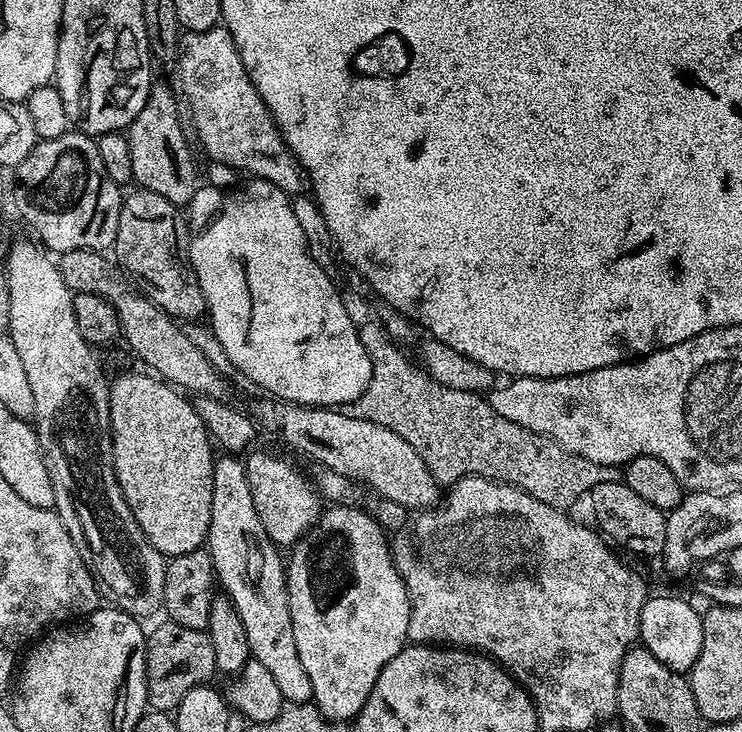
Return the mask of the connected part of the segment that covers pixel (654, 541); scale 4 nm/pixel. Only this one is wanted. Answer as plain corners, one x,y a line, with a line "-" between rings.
602,482
592,488
586,500
587,503
592,503
592,516
596,519
595,527
617,549
625,548
636,556
659,557
663,553
666,546
667,515
658,510
658,506
650,506
650,502
644,501
639,494
634,494
630,486
622,482

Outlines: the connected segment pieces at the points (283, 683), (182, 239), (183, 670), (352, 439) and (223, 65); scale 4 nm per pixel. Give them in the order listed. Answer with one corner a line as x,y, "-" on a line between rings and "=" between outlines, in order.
220,454
215,457
206,547
214,562
223,595
228,597
234,610
238,610
242,626
246,626
251,659
266,666
278,690
282,690
284,701
289,704
309,703
312,700
310,677
302,667
302,658
298,658
298,646
294,646
294,626
290,622
286,560
278,545
266,534
262,518
258,518
258,510
254,510
250,482
246,478
244,460
239,455
=
136,188
132,194
123,197
119,210
118,234
112,252
121,269
138,285
141,292
153,300
164,313
177,321
196,320
205,315
204,295
198,286
196,271
188,263
187,223
178,216
179,209
160,194
=
163,622
153,632
149,631
146,636
144,650
144,665
146,666
146,682
148,683
147,707
154,712
175,713
177,706
200,684
208,684
211,676
217,675
216,663
214,662
214,646
210,642
207,631
190,626
182,626
171,622
=
260,398
250,407
250,415
261,429
273,432
284,444
296,452
309,456
309,461
323,468
335,470
347,480
373,488
392,504
411,510
428,510
441,499
442,488
430,474
426,462
394,430
378,426
369,420
354,418
347,411
336,408
307,408
305,404
291,404
289,400
=
217,26
217,27
211,28
210,30
202,30
201,32
184,32
180,38
180,55
176,57
176,63
174,65
174,68
175,68
175,71
176,70
180,71
180,88
181,89
179,88
179,91
182,93
182,96
183,96
182,91
184,91
184,96
186,99
188,99
188,108
190,111
192,111
192,124
194,127
196,127
196,136
198,139
200,139
200,144
202,147
204,147
204,152
206,155
209,156
210,159
217,160
218,163
225,164
225,166
228,168
241,168
242,171
249,172
247,174
249,177
259,178
259,179
265,180
266,182
270,182
274,186
278,186
279,188
281,188
283,192
287,192
289,194
299,193
301,191
301,189
303,189
303,188
300,188
303,186
303,184
305,187
306,173
305,173
304,169
300,167
300,163
297,162
297,160
296,160
295,156
293,156
291,150
287,146
285,146
284,139
282,139
282,137
280,136
280,132
277,130
276,123
272,120
272,116
268,112
268,108
266,107
266,105
264,105
264,103
262,102
262,98
256,92
256,87
254,86
254,82
250,82
250,78
246,74
246,66
242,66
242,58
238,54
238,50
234,46
234,38
232,37
231,34
229,34
227,28
225,28
223,26

